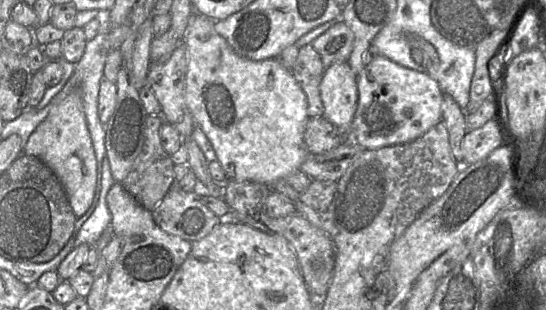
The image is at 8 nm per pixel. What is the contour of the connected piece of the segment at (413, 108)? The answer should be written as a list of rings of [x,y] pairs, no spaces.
[[[377,56],[357,74],[358,102],[348,139],[361,149],[406,144],[442,120],[443,92],[428,73],[403,67]]]

